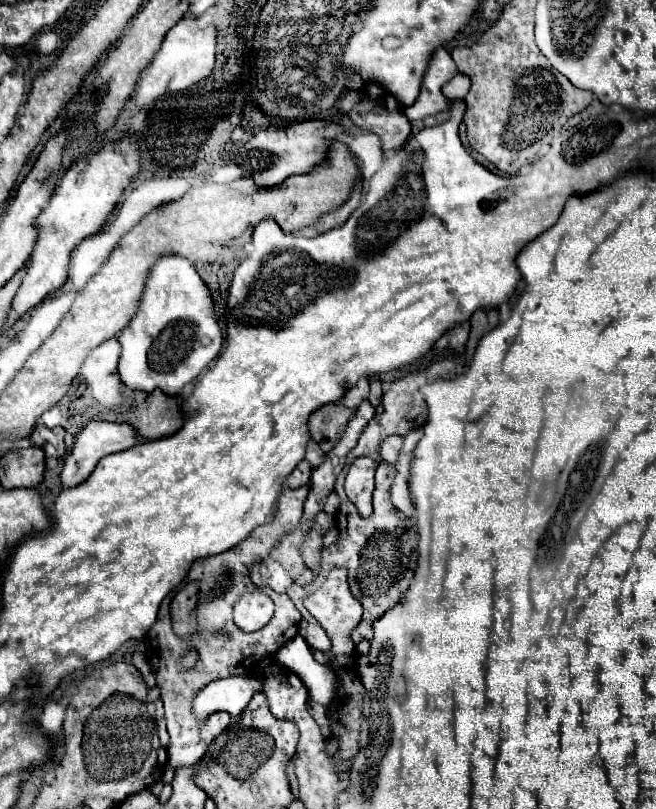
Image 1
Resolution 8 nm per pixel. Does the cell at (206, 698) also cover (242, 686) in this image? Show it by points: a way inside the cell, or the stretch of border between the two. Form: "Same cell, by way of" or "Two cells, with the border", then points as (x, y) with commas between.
Same cell, by way of (225, 693)

